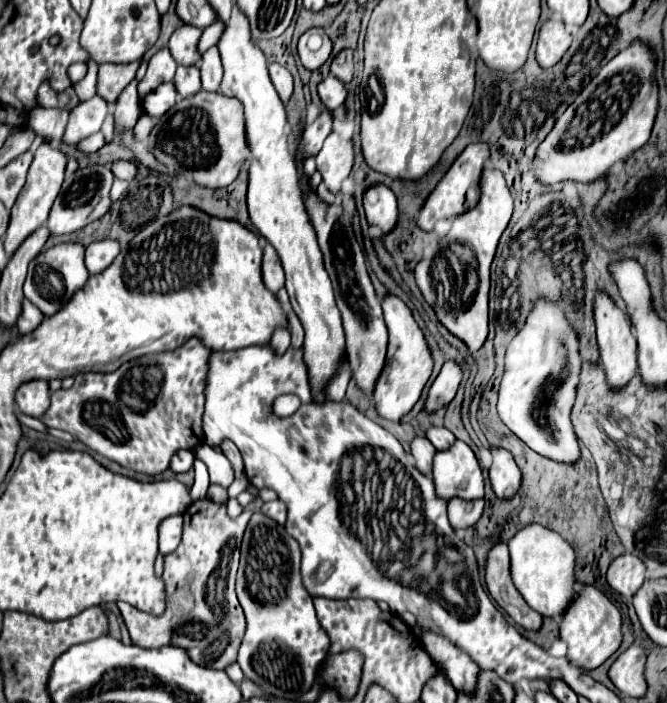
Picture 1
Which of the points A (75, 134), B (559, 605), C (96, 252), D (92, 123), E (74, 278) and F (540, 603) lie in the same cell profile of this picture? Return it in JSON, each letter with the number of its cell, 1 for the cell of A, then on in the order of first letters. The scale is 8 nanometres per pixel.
{"A":1,"B":2,"C":3,"D":1,"E":4,"F":2}

